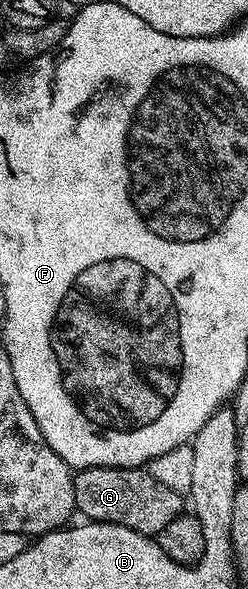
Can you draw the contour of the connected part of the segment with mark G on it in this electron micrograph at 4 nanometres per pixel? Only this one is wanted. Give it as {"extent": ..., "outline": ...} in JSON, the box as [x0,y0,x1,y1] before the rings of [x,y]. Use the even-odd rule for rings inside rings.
{"extent":[74,467,184,537],"outline":[[[84,467],[74,472],[75,509],[84,520],[93,523],[116,523],[148,537],[157,537],[173,517],[184,514],[184,496],[168,489],[151,476],[150,470],[138,467]]]}

